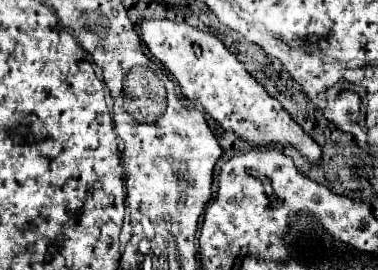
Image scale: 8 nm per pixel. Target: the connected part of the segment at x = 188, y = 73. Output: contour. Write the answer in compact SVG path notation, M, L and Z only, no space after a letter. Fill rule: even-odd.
M142 16L140 18L140 36L144 40L144 44L148 46L150 54L154 60L158 60L172 76L174 80L180 84L180 90L186 98L196 100L224 130L232 130L238 138L250 142L252 146L268 146L268 144L290 144L294 148L298 148L310 162L318 162L322 150L320 146L292 120L292 116L280 106L278 100L274 100L244 68L244 64L224 46L224 42L220 38L216 38L214 34L206 34L202 30L196 30L184 22L176 24L172 20L158 20L158 18L148 18Z

